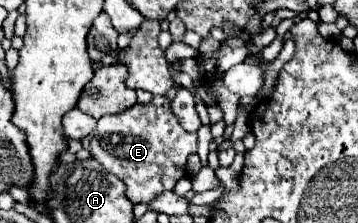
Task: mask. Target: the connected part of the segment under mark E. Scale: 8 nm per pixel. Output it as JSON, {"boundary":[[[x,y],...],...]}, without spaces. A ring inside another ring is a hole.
{"boundary":[[[152,97],[150,103],[136,103],[118,115],[102,117],[94,135],[82,139],[82,145],[92,153],[98,163],[102,163],[110,173],[124,181],[126,197],[132,203],[148,203],[158,193],[174,189],[176,181],[186,175],[186,159],[190,153],[196,153],[196,137],[196,133],[188,133],[186,129],[182,129],[178,119],[172,115],[170,101],[166,97]]]}

